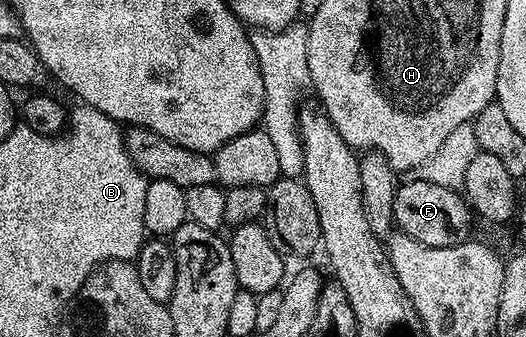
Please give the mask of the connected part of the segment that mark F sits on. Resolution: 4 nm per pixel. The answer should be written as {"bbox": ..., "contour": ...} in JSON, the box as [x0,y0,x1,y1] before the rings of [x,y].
{"bbox":[393,178,474,248],"contour":[[[410,178],[409,181],[398,183],[395,202],[393,203],[393,222],[403,234],[415,238],[415,242],[423,242],[423,246],[435,246],[436,248],[453,248],[456,244],[464,244],[470,239],[473,228],[474,213],[468,203],[463,199],[460,191],[447,186],[435,186],[435,182],[427,182]]]}

